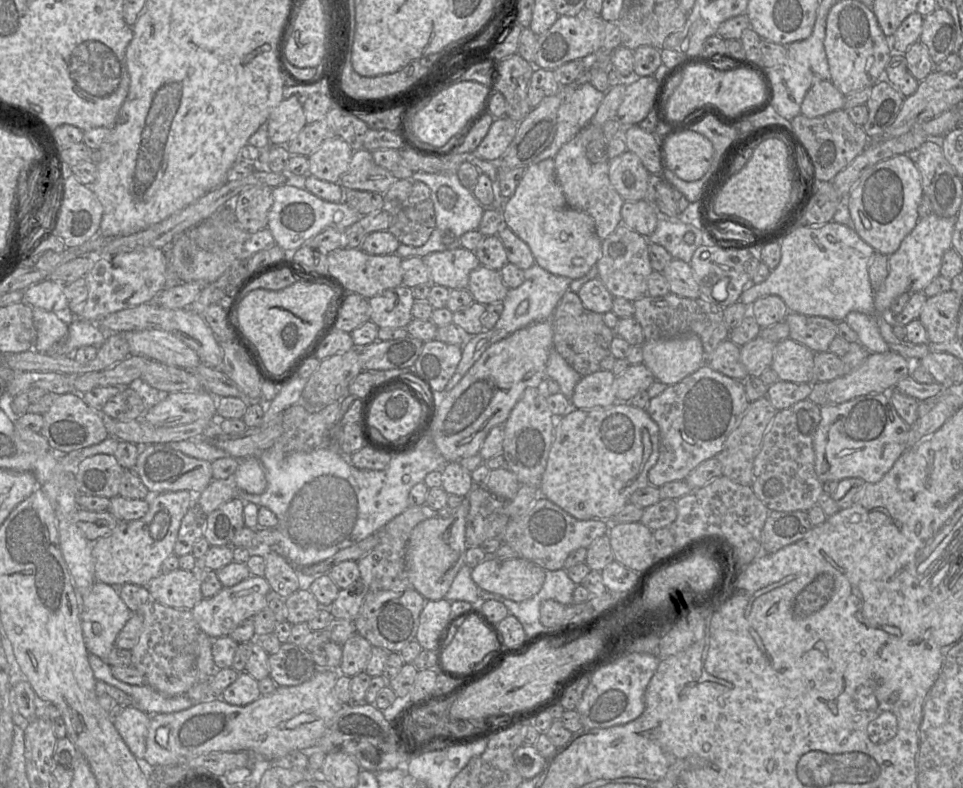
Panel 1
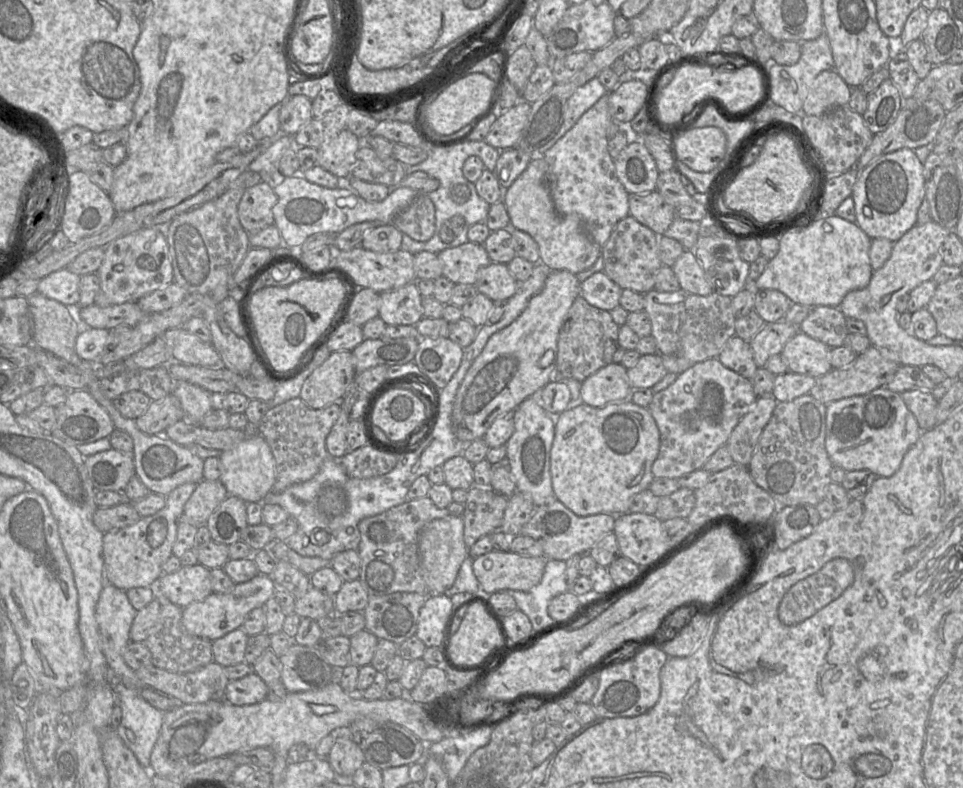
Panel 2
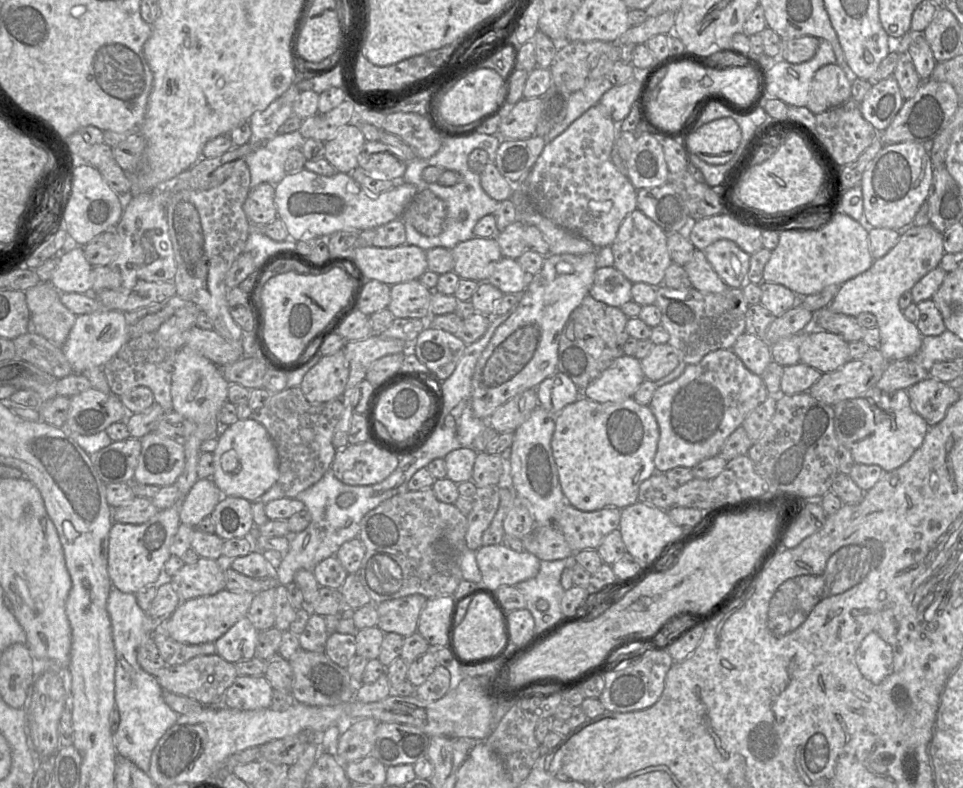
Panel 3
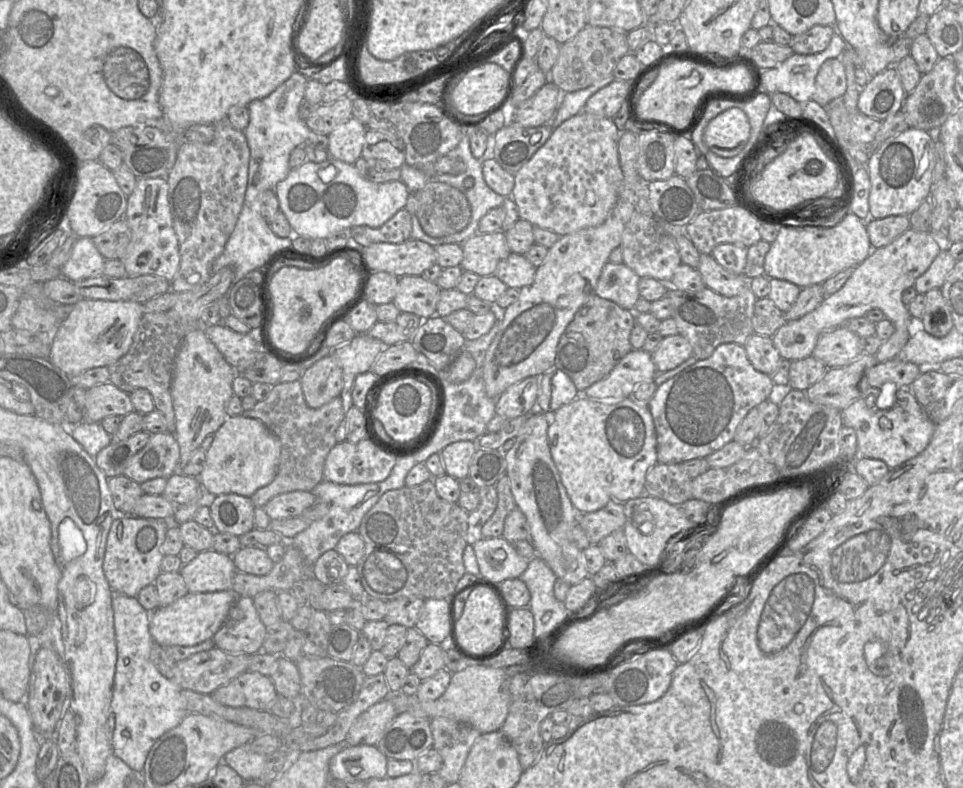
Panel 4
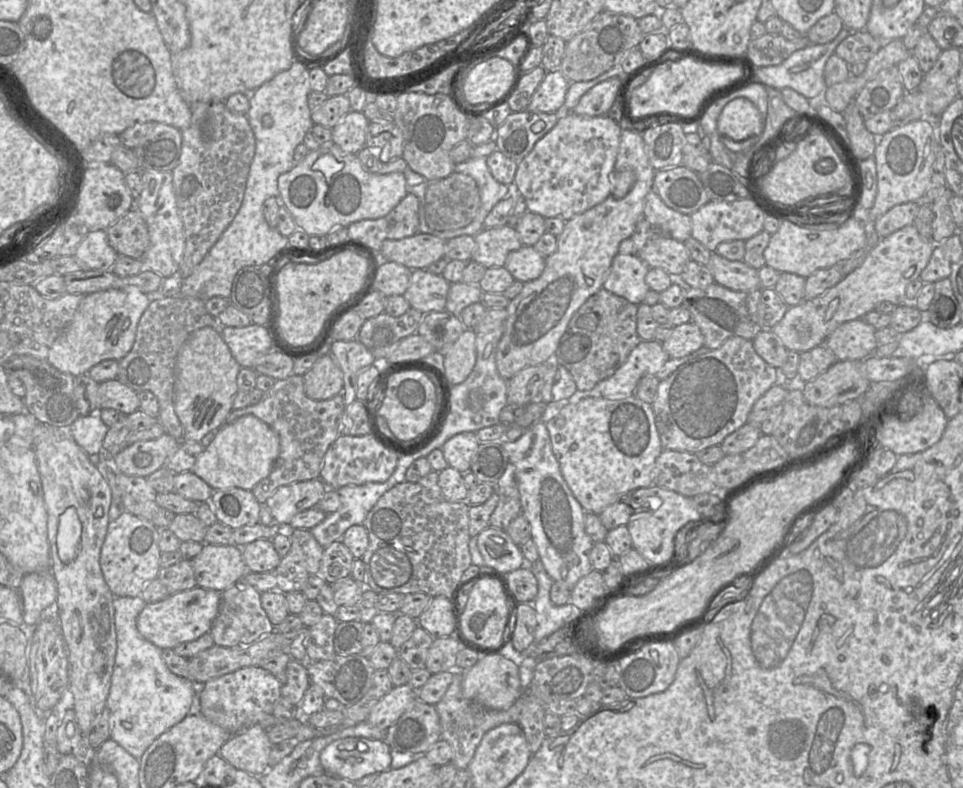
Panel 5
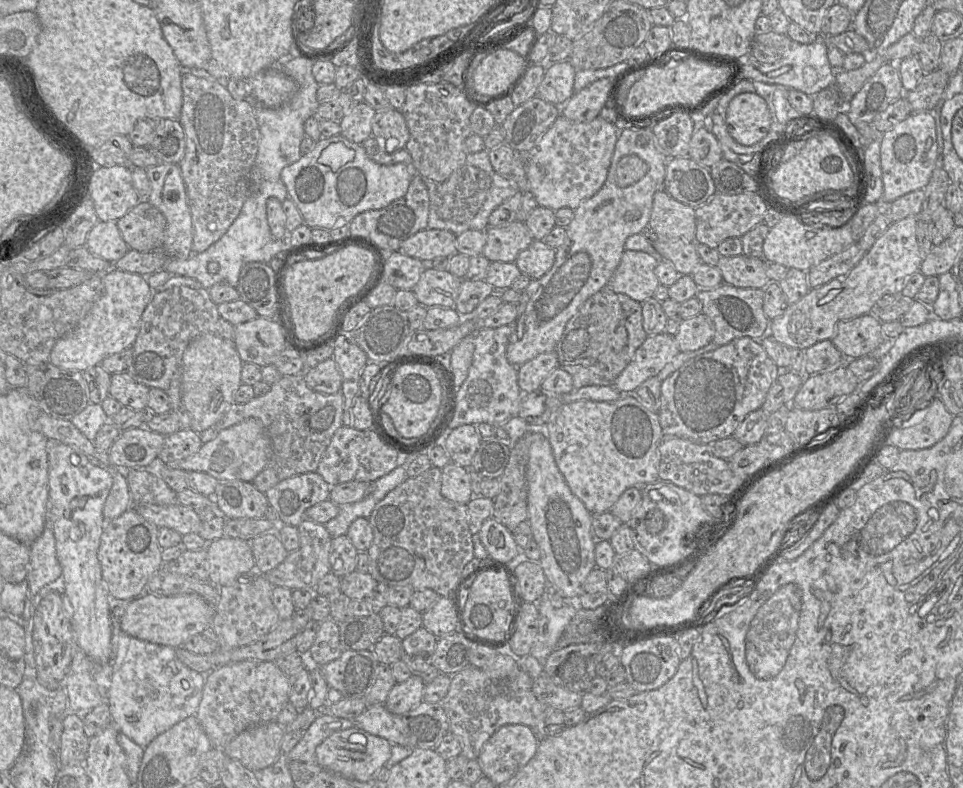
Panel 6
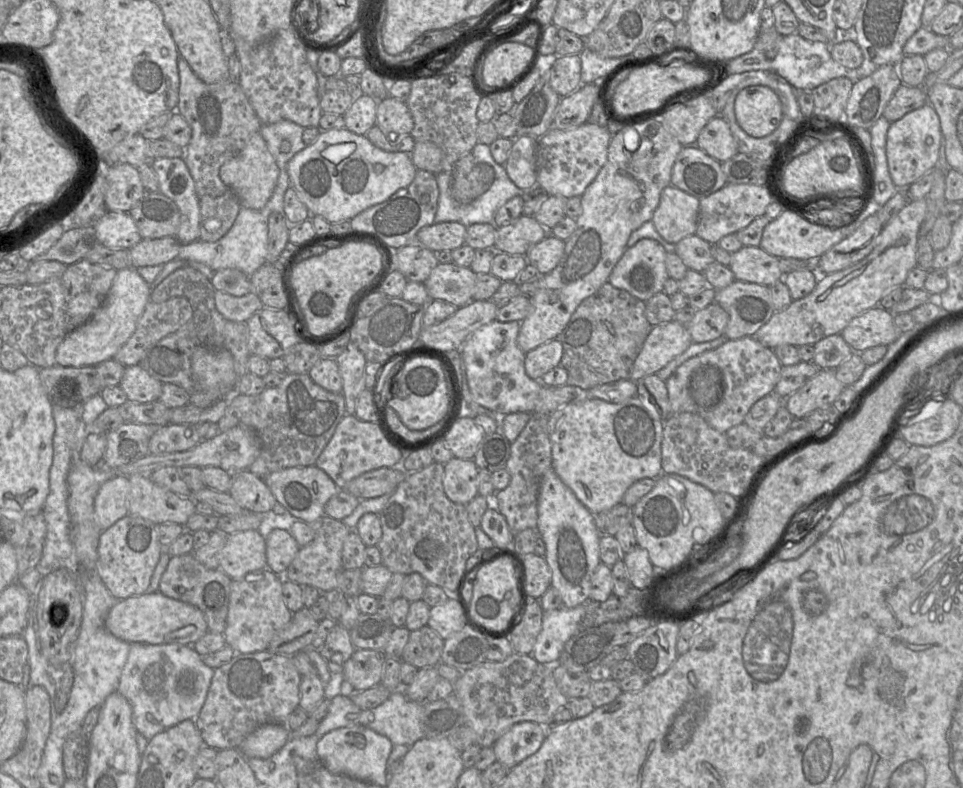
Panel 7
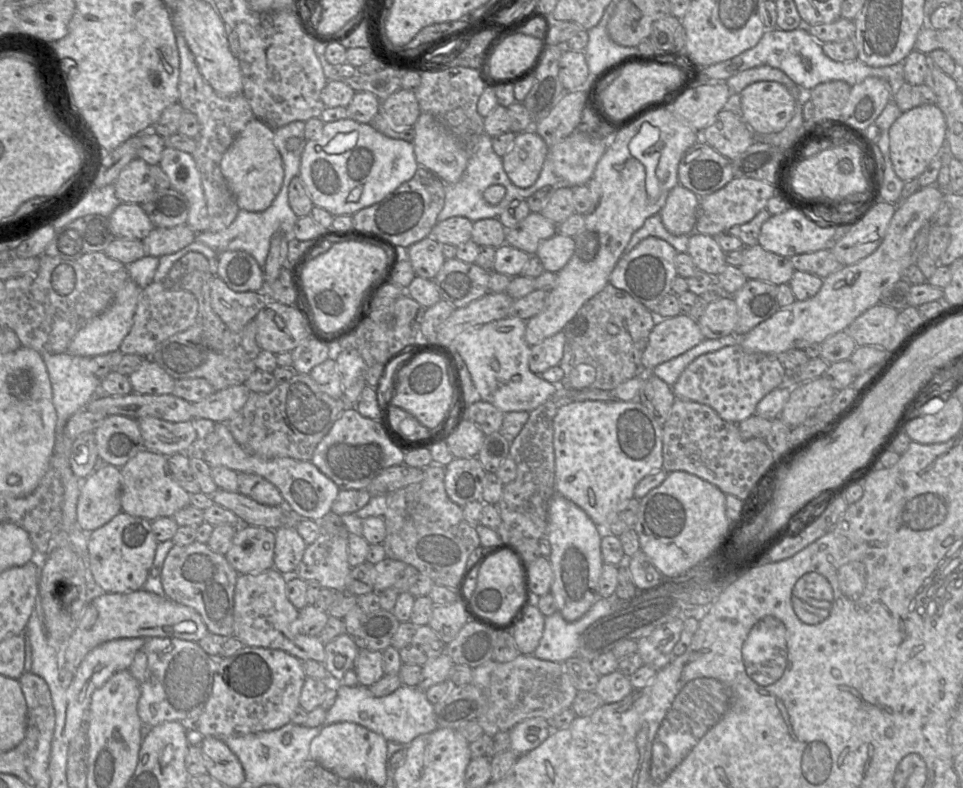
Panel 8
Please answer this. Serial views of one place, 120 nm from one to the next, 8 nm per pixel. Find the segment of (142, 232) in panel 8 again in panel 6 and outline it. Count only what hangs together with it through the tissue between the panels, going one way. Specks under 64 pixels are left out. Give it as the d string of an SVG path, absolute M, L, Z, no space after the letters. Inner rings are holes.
M99 221L88 233L85 246L92 254L111 264L130 250L121 236L116 221Z

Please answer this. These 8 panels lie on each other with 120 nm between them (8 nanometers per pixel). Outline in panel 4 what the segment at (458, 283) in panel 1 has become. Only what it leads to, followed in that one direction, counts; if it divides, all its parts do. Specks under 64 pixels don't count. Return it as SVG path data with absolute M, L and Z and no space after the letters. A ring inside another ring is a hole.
M505 231L476 233L462 244L463 259L460 266L464 271L479 276L494 275L498 264L506 259L511 250Z

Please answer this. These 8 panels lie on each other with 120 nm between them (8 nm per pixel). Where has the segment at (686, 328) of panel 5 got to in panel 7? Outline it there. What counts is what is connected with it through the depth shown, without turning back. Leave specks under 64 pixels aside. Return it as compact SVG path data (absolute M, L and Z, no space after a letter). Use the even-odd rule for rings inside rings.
M717 303L696 311L687 323L688 332L694 343L714 340L724 335L729 320L728 313Z

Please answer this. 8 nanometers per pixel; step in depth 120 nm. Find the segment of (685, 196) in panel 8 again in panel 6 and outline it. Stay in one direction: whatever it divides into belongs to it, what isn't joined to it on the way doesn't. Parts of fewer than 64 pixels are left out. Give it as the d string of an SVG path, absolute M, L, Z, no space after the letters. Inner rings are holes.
M664 189L655 192L648 231L659 238L695 242L695 208L668 194Z

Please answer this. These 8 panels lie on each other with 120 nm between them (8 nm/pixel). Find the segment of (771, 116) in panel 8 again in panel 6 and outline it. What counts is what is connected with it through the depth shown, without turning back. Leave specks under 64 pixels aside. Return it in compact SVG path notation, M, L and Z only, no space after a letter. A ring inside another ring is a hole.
M756 92L735 96L726 110L726 125L730 136L739 144L751 146L768 134L771 113L766 101Z

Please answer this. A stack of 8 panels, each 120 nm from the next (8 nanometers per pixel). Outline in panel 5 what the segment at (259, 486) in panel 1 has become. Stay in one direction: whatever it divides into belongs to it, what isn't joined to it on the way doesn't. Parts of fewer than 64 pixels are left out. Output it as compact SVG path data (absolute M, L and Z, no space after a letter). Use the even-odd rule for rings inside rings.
M245 415L232 423L225 423L217 430L215 438L199 455L191 472L203 479L213 490L236 487L252 491L257 483L270 474L279 448L280 438L274 429L254 415Z

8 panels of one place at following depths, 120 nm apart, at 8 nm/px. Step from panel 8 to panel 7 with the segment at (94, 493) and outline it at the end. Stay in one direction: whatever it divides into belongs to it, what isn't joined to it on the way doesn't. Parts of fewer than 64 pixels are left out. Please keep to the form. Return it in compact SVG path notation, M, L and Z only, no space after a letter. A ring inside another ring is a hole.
M117 476L104 482L94 500L95 521L101 531L128 514L129 480Z

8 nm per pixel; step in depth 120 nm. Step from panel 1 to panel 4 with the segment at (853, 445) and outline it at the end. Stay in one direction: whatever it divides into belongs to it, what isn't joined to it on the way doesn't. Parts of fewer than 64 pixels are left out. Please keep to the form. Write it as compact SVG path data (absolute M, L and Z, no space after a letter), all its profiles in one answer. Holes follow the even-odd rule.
M868 387L863 396L841 411L842 425L855 430L858 457L882 460L890 469L894 469L927 448L936 424L928 417L909 388L897 390L895 403L889 409L877 407L879 394L880 388Z

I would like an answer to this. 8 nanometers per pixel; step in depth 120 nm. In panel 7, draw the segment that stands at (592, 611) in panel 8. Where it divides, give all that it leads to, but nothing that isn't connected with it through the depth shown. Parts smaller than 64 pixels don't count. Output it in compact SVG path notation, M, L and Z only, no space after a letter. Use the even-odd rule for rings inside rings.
M585 604L543 611L542 629L531 652L535 660L551 666L559 663L565 643L581 629L585 613Z

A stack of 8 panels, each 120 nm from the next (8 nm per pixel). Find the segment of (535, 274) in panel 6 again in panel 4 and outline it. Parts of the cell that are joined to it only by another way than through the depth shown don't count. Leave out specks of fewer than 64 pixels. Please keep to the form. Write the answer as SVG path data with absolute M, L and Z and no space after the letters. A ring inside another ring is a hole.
M511 253L502 260L494 275L509 288L521 289L534 281L537 267L528 261L523 254Z

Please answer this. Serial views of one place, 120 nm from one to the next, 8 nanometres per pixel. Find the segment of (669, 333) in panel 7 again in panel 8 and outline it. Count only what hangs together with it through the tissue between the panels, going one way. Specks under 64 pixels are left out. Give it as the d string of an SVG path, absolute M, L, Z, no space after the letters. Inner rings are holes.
M687 313L658 318L642 354L643 369L651 372L657 365L683 354L704 339L697 320Z

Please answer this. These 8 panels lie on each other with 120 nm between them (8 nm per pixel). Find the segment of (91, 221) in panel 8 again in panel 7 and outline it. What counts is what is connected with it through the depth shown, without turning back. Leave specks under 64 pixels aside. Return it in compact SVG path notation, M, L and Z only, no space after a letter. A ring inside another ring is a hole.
M93 225L72 228L65 231L47 252L38 255L31 262L58 261L68 266L84 259L99 243Z

